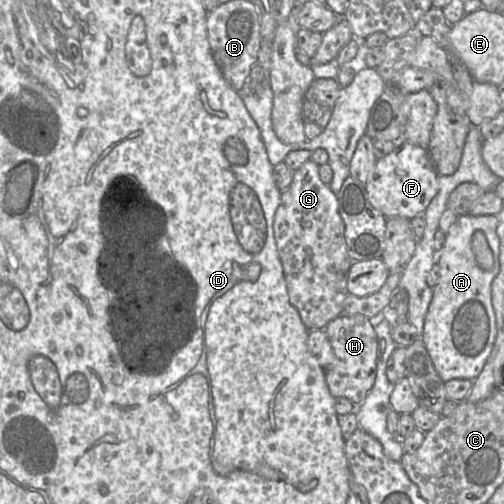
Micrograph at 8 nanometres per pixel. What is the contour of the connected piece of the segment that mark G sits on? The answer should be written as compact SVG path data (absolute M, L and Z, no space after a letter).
M309 159L304 162L302 166L300 166L297 170L294 171L291 184L287 189L281 192L281 202L275 212L273 230L279 257L283 266L290 303L297 309L302 322L309 330L324 330L331 320L344 313L344 301L349 293L347 290L348 272L354 260L349 256L348 247L345 241L344 223L338 211L337 196L333 193L328 184L324 184L321 181L319 176L319 165L312 159Z

